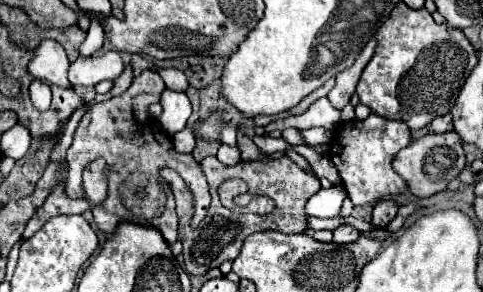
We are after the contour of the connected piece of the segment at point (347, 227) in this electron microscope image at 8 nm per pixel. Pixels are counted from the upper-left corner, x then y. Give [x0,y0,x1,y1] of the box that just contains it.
[333,224,361,244]

